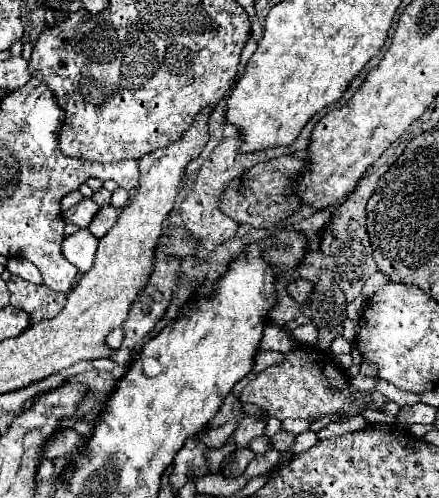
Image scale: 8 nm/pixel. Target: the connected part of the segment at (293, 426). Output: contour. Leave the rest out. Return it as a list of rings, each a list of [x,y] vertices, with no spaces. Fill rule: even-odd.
[[[282,420],[280,430],[290,432],[290,434],[300,434],[302,430],[308,430],[308,426],[310,426],[310,422],[306,422],[306,420]]]

